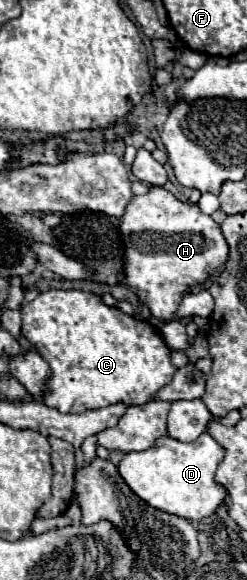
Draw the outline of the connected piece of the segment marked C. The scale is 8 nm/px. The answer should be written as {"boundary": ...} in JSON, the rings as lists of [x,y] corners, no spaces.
{"boundary":[[[52,289],[52,291],[44,291],[40,293],[34,301],[28,301],[22,305],[22,335],[28,339],[28,343],[48,361],[50,369],[52,369],[52,377],[48,381],[48,387],[50,391],[42,397],[42,401],[48,405],[48,407],[56,407],[60,413],[82,413],[82,411],[88,411],[88,409],[102,409],[102,407],[108,407],[108,405],[114,405],[114,403],[124,403],[126,407],[130,405],[142,405],[142,403],[148,403],[150,399],[154,399],[154,395],[172,381],[172,375],[176,371],[176,367],[170,363],[170,349],[166,347],[160,331],[150,323],[150,321],[144,321],[144,319],[136,319],[132,315],[126,315],[122,313],[120,309],[116,307],[106,307],[94,293],[86,293],[86,291],[58,291],[58,289]]]}

